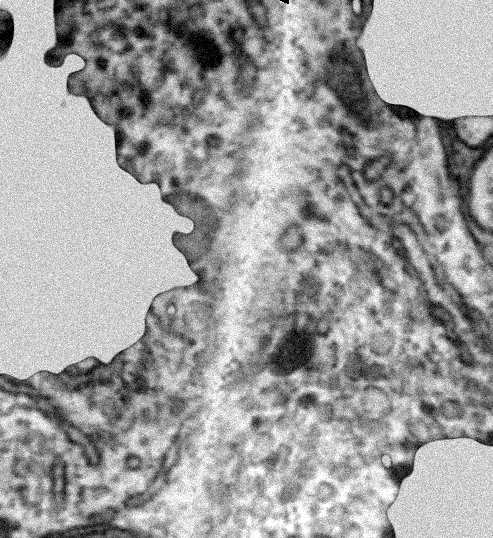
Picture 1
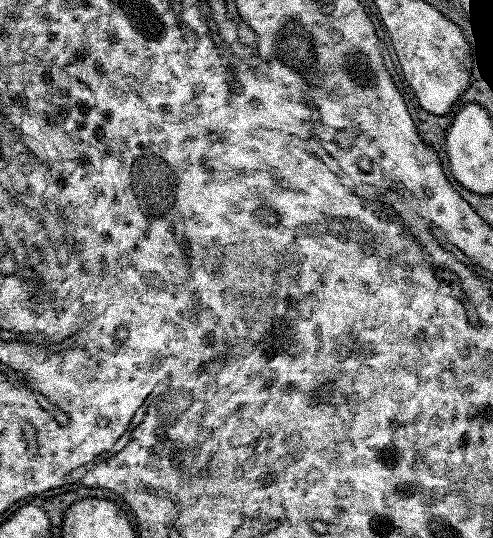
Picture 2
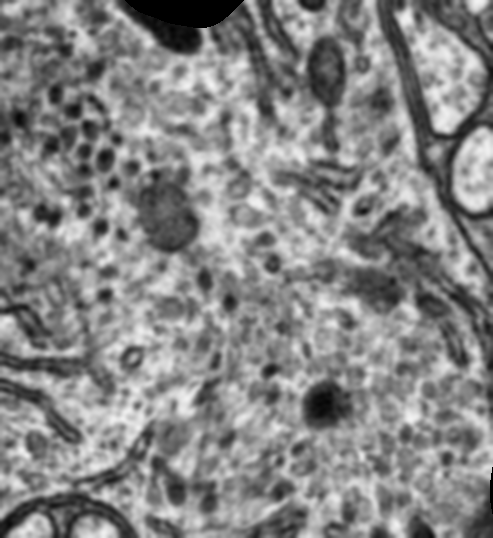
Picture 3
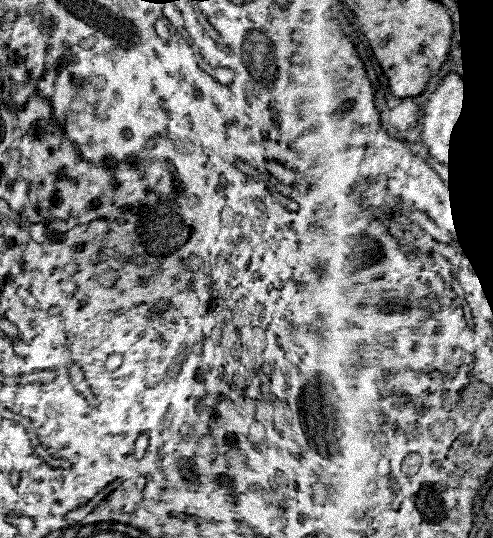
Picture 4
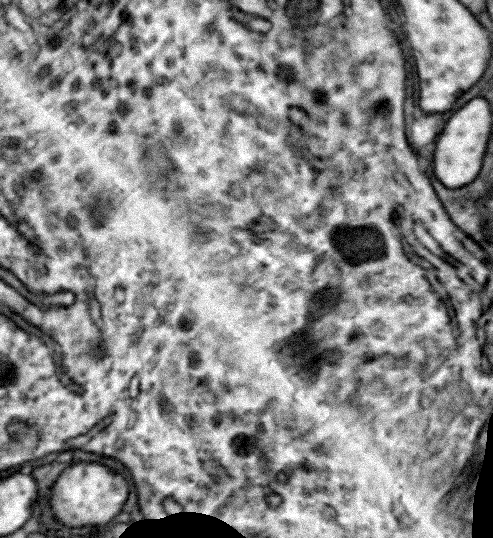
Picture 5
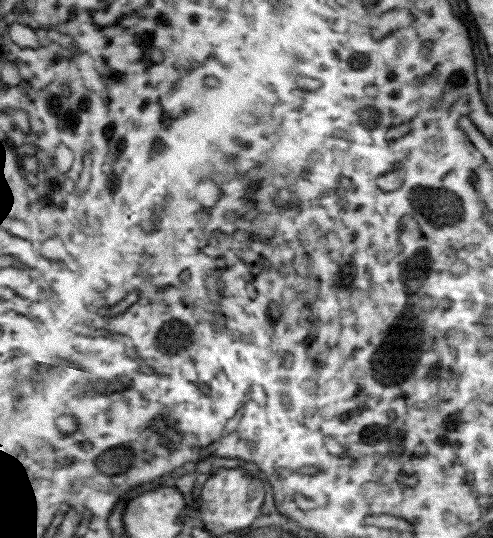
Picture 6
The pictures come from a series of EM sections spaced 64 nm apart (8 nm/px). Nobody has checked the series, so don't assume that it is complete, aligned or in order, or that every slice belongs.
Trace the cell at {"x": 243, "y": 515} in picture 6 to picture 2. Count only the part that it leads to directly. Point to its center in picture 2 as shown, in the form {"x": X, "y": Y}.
{"x": 101, "y": 531}

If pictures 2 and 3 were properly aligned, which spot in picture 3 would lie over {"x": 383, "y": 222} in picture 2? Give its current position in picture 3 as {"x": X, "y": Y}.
{"x": 371, "y": 258}

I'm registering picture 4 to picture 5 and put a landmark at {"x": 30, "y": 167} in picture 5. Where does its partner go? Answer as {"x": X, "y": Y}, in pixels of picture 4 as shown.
{"x": 0, "y": 272}

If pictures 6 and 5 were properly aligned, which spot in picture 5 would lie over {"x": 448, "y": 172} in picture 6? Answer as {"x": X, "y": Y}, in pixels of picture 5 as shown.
{"x": 371, "y": 209}

